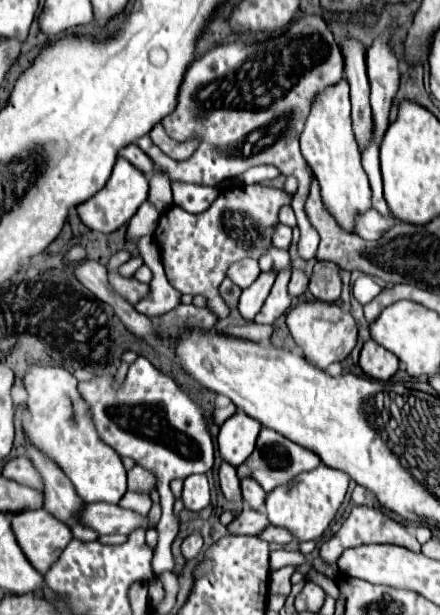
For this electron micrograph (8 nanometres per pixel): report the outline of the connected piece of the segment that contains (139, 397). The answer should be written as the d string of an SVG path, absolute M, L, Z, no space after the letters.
M138 356L130 364L124 386L118 392L112 390L110 384L110 376L98 376L90 382L80 382L78 392L90 408L100 440L120 456L128 456L156 474L162 514L156 526L160 538L153 553L152 567L159 576L165 571L173 571L175 566L171 546L178 534L178 526L174 520L175 497L170 482L174 478L184 480L190 474L204 474L214 466L214 444L208 430L208 418L198 402L194 402L168 374L158 370L144 356Z

